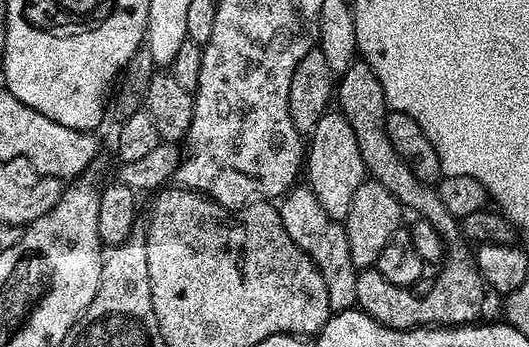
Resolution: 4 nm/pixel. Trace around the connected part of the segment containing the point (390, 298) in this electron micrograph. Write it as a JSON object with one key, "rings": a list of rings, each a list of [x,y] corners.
{"rings":[[[364,59],[353,61],[351,67],[347,67],[347,71],[340,74],[335,85],[335,101],[336,104],[341,104],[338,105],[339,112],[347,119],[347,123],[351,123],[351,131],[355,131],[355,143],[359,143],[359,155],[363,155],[366,174],[372,180],[383,183],[383,187],[387,187],[387,191],[391,191],[391,195],[395,195],[397,202],[408,212],[410,209],[411,212],[417,213],[413,215],[420,220],[436,225],[441,232],[441,240],[446,246],[452,247],[440,266],[442,269],[435,273],[431,291],[423,298],[415,295],[412,288],[383,279],[376,267],[360,270],[355,283],[356,308],[392,329],[452,327],[476,322],[480,318],[477,316],[485,309],[487,286],[481,280],[470,250],[468,253],[461,245],[453,249],[453,244],[463,237],[458,218],[453,217],[451,211],[447,211],[447,203],[439,199],[436,188],[423,183],[423,179],[418,179],[415,171],[411,171],[411,167],[403,163],[399,151],[395,151],[395,146],[391,144],[387,135],[387,115],[390,110],[385,103],[383,87],[375,71]]]}

